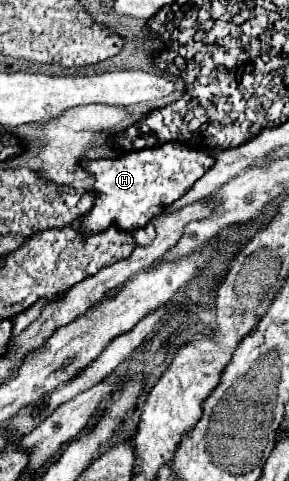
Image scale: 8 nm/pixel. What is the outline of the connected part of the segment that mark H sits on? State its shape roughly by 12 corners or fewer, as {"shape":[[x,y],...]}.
{"shape":[[180,142],[86,160],[80,232],[144,228],[214,164]]}

